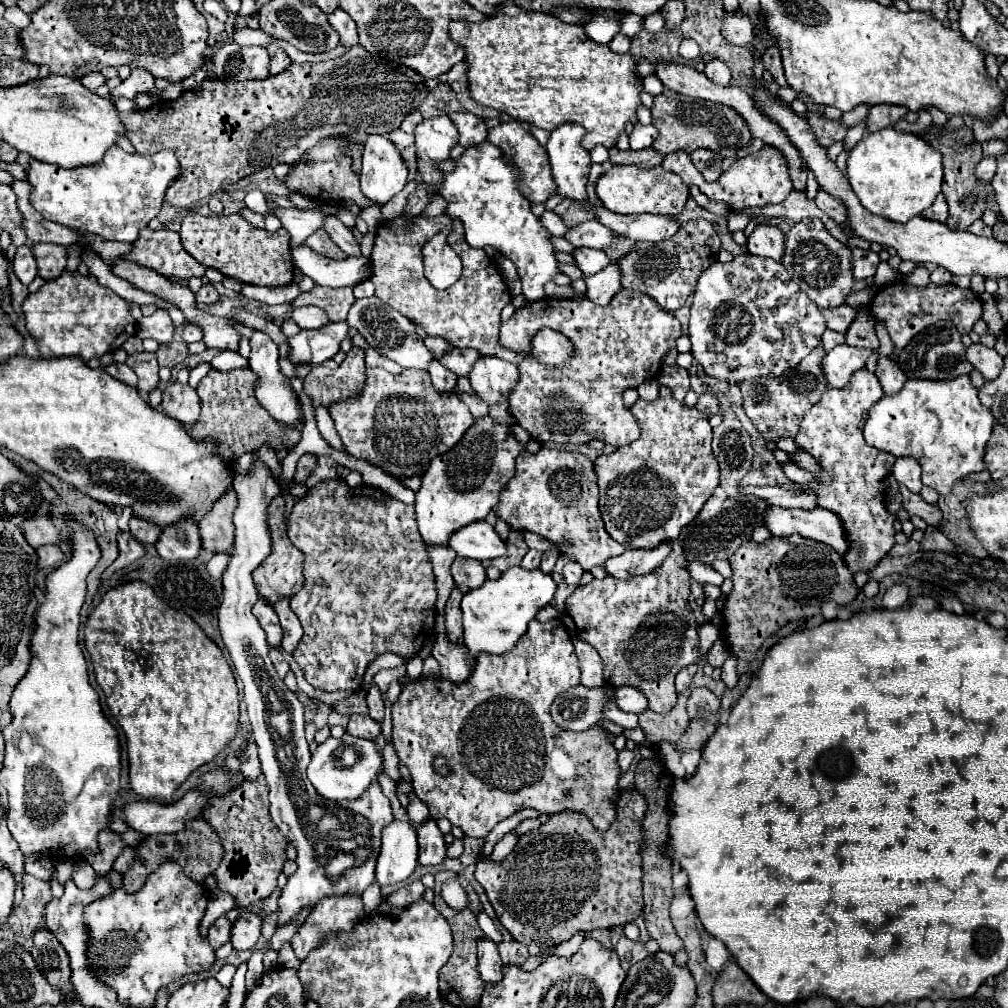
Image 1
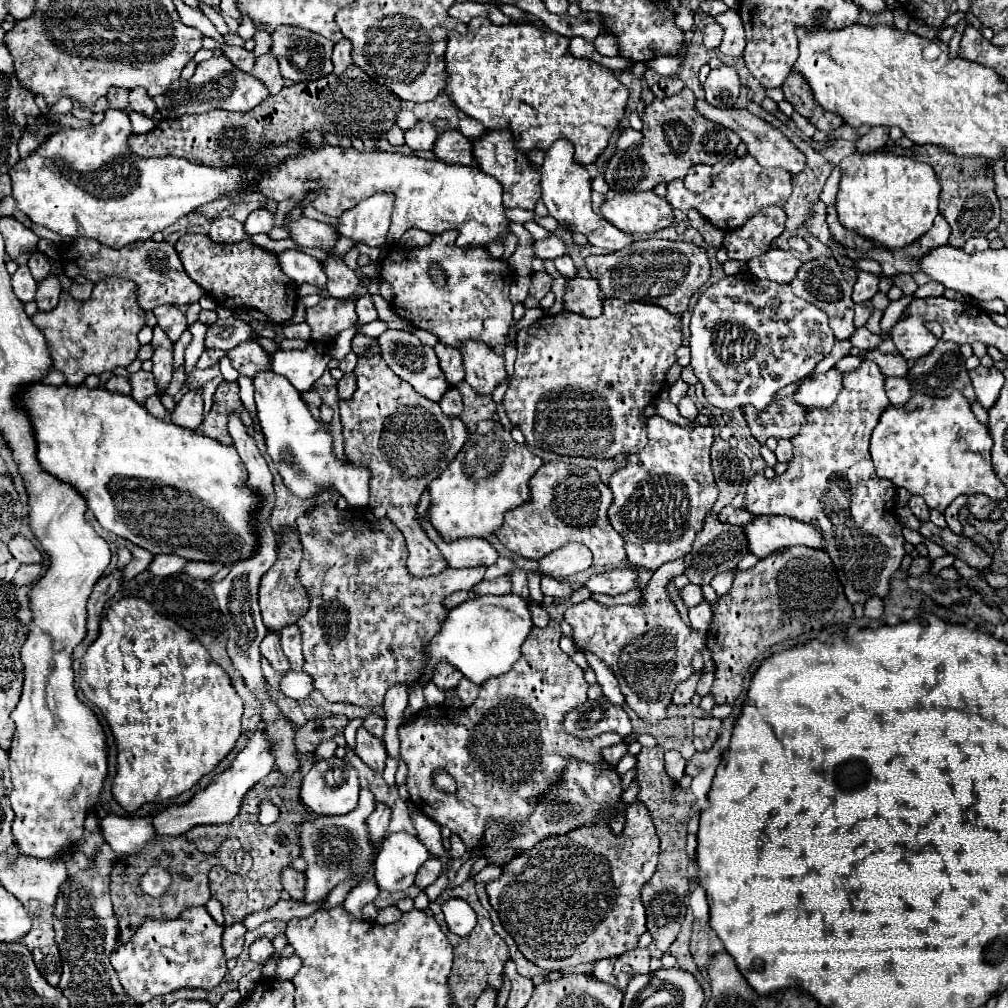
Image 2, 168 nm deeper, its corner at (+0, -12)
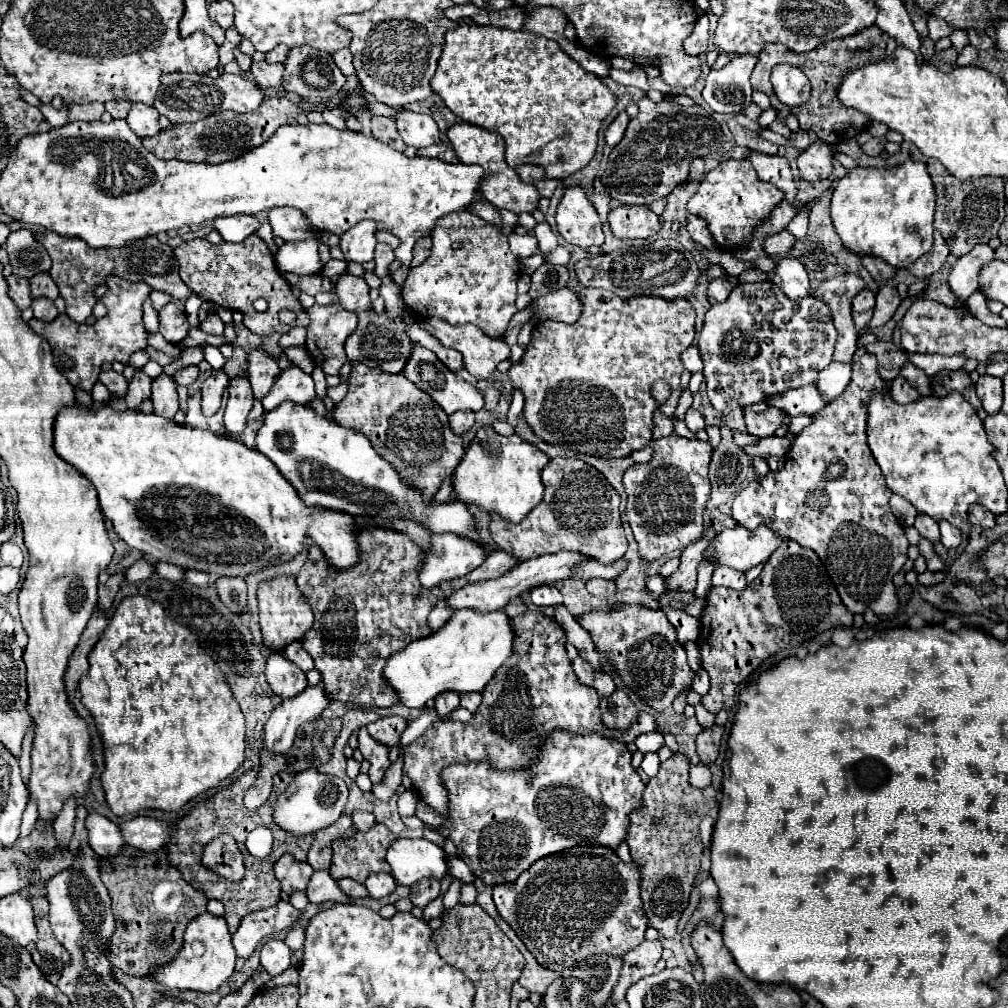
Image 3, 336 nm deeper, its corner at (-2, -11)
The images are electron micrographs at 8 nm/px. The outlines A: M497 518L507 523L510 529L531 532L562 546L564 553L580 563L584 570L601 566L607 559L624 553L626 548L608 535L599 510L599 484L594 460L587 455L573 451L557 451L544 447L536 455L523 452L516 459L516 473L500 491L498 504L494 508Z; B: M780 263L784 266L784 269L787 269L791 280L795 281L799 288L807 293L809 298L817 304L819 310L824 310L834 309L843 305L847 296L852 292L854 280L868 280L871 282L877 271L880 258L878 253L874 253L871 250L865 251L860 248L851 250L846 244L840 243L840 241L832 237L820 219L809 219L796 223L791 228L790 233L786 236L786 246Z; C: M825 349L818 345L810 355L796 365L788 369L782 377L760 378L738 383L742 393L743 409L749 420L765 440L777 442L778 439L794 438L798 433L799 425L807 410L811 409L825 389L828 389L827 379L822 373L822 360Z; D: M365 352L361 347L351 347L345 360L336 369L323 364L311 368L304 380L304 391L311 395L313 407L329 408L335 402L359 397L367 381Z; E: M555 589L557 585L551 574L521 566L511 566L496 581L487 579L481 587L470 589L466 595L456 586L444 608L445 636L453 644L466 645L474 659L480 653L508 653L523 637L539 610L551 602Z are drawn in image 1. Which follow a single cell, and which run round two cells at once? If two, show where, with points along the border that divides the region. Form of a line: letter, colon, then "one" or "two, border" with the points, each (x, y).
A: one
B: two, border (852, 250), (850, 262), (854, 279)
C: one
D: one
E: two, border (463, 595), (460, 598), (459, 607), (464, 643)

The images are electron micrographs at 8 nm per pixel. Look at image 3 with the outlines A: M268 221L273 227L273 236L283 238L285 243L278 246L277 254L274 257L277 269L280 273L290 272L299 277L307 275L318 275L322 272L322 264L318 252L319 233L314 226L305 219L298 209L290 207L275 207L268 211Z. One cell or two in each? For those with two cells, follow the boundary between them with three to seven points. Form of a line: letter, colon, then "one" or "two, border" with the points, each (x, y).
A: two, border (318, 235), (301, 239), (285, 242)

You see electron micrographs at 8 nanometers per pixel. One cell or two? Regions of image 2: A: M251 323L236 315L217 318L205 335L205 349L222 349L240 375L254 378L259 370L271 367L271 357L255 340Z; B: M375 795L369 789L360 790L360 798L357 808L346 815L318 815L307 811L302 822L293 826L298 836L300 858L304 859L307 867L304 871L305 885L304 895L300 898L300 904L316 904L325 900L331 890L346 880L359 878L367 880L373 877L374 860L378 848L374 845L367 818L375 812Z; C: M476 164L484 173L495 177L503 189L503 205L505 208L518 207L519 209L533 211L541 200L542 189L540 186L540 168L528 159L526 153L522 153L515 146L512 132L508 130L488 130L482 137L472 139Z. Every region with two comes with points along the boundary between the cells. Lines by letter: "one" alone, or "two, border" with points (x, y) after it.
A: two, border (254, 340), (250, 339), (239, 342), (226, 352)
B: one
C: one

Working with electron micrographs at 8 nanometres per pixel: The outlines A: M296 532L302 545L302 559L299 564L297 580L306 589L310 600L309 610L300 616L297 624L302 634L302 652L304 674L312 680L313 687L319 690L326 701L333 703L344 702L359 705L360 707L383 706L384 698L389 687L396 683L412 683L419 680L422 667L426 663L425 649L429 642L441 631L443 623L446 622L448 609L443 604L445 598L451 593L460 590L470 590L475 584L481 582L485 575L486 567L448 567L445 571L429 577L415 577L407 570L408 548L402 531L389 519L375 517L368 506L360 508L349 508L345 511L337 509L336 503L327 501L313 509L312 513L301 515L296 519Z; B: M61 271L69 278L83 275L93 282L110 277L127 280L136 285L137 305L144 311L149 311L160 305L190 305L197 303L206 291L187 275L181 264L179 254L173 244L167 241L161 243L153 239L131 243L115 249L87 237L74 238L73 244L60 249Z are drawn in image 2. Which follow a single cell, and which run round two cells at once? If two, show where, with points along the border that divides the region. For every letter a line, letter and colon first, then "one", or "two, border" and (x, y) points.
A: one
B: one

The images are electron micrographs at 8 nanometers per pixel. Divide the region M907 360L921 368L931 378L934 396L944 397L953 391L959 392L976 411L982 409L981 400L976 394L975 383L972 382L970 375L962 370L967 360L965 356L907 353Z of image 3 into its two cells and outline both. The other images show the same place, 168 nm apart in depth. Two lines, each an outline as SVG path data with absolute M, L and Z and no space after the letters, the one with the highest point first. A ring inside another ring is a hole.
M907 353L909 363L921 368L930 378L934 378L942 371L955 372L963 368L965 356L955 354L953 356L942 356L937 354L909 354Z
M962 369L955 372L942 371L941 374L931 378L931 385L934 396L944 397L953 391L959 392L976 411L982 409L981 400L976 394L975 383Z

